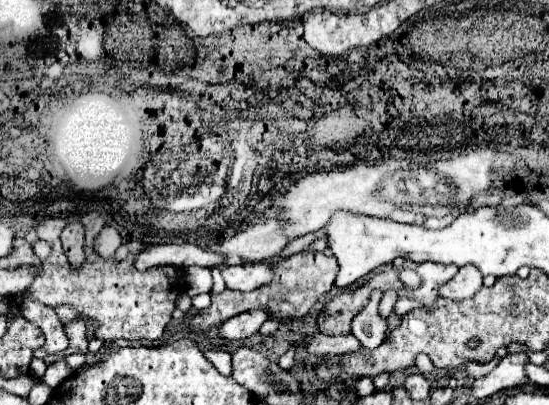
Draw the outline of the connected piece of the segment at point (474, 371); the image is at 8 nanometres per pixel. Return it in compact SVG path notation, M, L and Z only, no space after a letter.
M496 355L494 360L486 364L480 364L475 362L469 362L464 365L464 369L469 376L477 379L483 375L486 375L492 371L500 362L499 357Z

